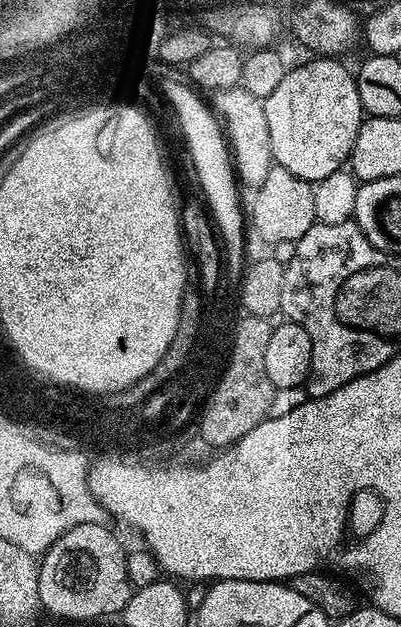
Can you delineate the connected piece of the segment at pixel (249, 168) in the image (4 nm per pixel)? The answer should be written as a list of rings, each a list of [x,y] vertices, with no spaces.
[[[243,86],[228,88],[212,93],[211,108],[219,117],[223,135],[231,149],[231,163],[238,181],[242,185],[250,184],[253,190],[259,189],[275,166],[271,150],[271,130],[267,126],[262,97],[251,94]]]

